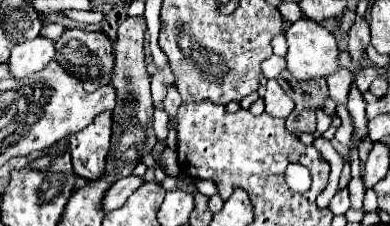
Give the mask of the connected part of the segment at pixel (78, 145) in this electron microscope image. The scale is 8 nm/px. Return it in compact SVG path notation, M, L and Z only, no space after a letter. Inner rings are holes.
M111 112L95 116L77 136L69 138L69 150L75 174L85 180L97 180L105 172L105 158L111 140Z

